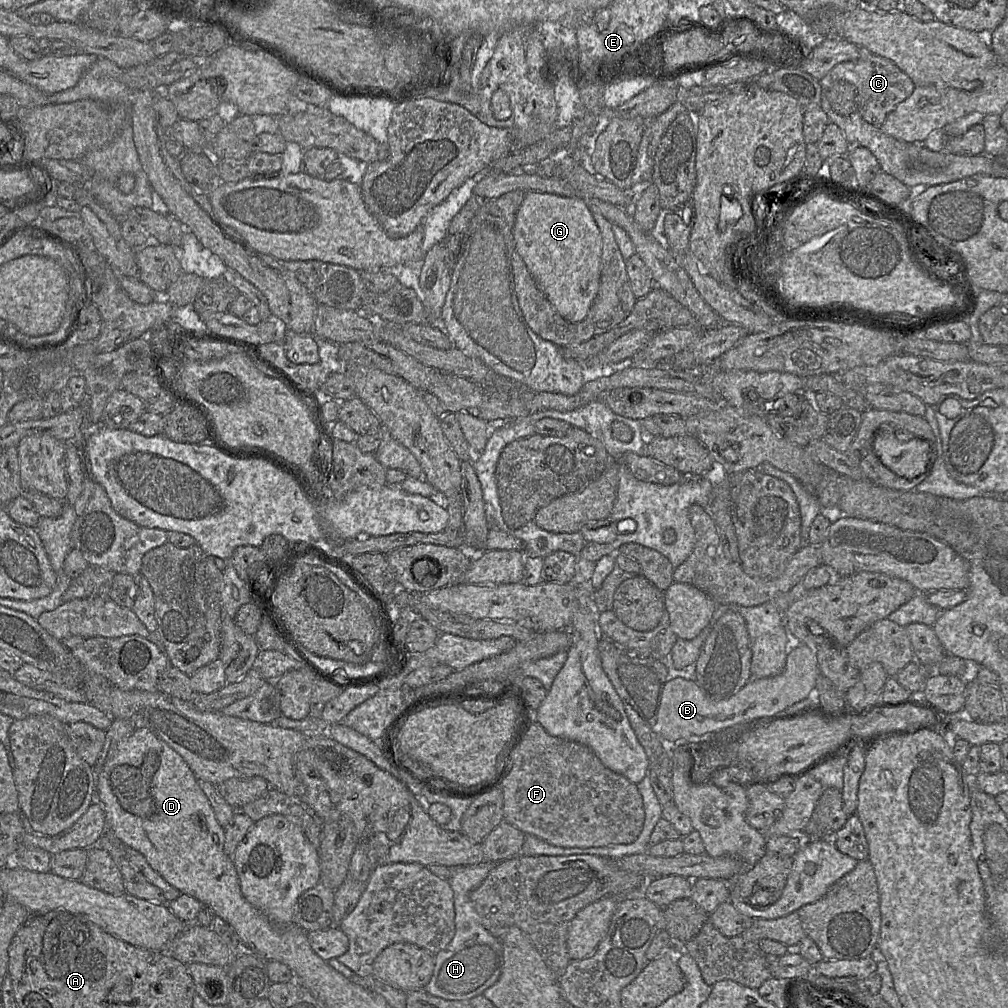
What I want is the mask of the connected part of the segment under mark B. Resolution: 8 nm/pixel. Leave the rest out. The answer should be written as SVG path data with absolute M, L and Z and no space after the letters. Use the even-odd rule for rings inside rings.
M793 643L788 652L786 665L782 673L748 682L736 694L724 700L714 701L709 699L695 680L681 677L673 678L664 685L654 731L657 735L661 735L666 740L673 742L675 747L688 745L690 750L692 744L699 742L704 734L724 735L737 728L734 726L763 722L776 717L778 713L783 712L791 705L806 699L810 692L816 688L819 676L815 648L806 644Z

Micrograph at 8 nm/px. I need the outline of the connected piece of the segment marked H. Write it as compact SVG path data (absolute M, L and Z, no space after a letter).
M494 862L450 868L448 882L453 890L455 935L452 941L435 954L435 967L429 983L423 989L432 996L445 1000L469 1001L482 995L498 980L503 965L503 946L481 923L470 900L470 892L477 888L490 871Z

